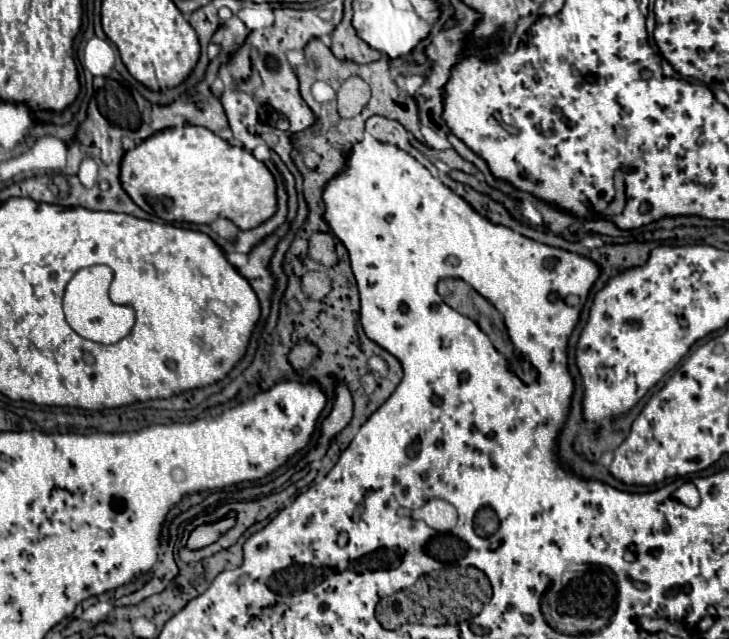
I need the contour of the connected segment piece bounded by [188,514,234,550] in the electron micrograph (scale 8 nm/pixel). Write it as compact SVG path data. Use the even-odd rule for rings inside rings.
M230 514L228 518L224 518L216 524L206 524L206 526L196 528L188 538L188 548L194 548L194 550L204 548L204 546L216 542L220 538L220 534L226 532L228 528L232 528L232 526L234 526L234 514Z

